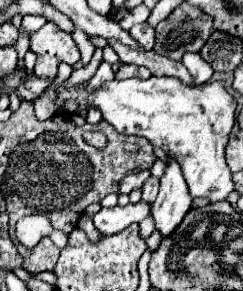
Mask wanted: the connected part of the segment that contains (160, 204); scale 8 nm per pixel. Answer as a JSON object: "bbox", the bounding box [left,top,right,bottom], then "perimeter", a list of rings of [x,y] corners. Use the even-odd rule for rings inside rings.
{"bbox":[150,159,192,239],"perimeter":[[[170,159],[164,177],[160,179],[160,193],[152,203],[152,211],[150,211],[154,219],[154,227],[156,231],[160,231],[162,239],[174,233],[174,229],[190,211],[190,205],[192,205],[192,197],[188,193],[188,185],[184,181],[182,169],[178,163]]]}

